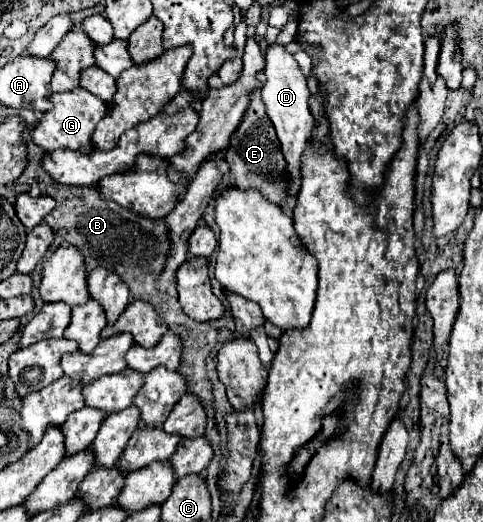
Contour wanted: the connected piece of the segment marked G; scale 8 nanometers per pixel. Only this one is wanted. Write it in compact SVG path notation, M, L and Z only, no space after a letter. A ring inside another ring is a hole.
M76 87L66 93L52 93L50 101L52 101L52 109L46 111L42 115L42 119L36 123L36 127L32 129L32 133L30 133L32 141L38 147L42 147L44 151L54 151L54 149L64 147L64 149L72 149L72 151L80 151L80 153L92 153L94 147L92 147L90 139L92 139L92 133L94 133L98 121L106 113L106 103L82 87Z

